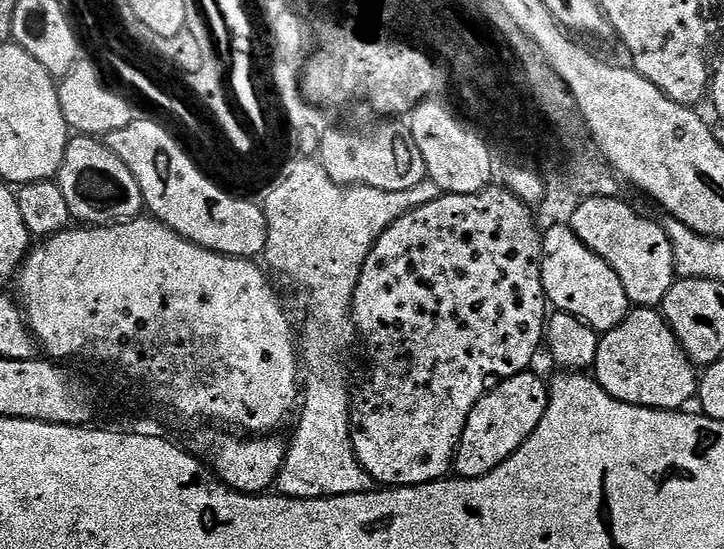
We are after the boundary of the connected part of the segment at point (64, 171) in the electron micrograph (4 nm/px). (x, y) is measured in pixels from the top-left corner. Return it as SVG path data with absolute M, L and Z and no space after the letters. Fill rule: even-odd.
M76 134L69 139L58 183L70 206L73 221L84 226L125 224L145 211L142 190L138 190L134 174L126 170L126 162L94 136Z

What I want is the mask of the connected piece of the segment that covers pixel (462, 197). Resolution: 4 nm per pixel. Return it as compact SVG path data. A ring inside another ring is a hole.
M489 186L483 188L481 192L474 194L454 194L449 192L441 194L434 202L426 202L426 206L418 206L418 210L410 210L406 214L402 214L402 218L398 218L394 223L385 230L378 238L378 242L374 242L374 246L370 250L370 254L366 258L366 262L362 266L362 274L358 278L358 286L352 295L352 315L351 323L356 324L356 332L360 335L360 344L364 347L364 360L368 363L368 369L364 372L364 377L360 381L355 381L354 391L351 393L350 407L352 409L352 445L354 446L354 454L358 458L358 462L370 474L372 480L379 485L385 487L408 487L410 485L429 484L430 481L445 479L453 469L456 458L456 447L462 438L462 430L466 426L466 418L470 414L470 410L474 410L474 406L479 402L480 397L484 395L486 389L492 381L502 381L508 376L513 376L519 372L529 371L533 367L532 359L536 356L536 351L541 351L542 345L546 340L546 321L550 315L550 305L548 295L544 293L542 286L542 246L544 238L541 229L534 223L533 211L518 197L504 186Z

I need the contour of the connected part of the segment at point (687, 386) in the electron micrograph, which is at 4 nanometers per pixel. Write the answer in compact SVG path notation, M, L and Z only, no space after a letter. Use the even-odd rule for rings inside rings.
M633 307L621 324L600 336L598 358L594 365L594 378L604 387L606 394L639 408L680 410L691 405L688 403L691 400L693 403L698 392L697 369L688 359L684 347L678 342L678 338L672 332L667 320L656 308Z

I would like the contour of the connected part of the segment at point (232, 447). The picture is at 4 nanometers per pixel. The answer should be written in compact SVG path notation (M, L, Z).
M220 430L224 432L200 432L196 436L195 455L203 458L208 467L215 472L221 484L228 488L233 488L236 492L245 492L247 496L255 496L264 494L275 485L276 475L280 473L280 467L284 465L284 457L286 455L286 444L282 439L272 440L276 438L244 438L248 440L239 440L239 435L233 434L228 430Z

